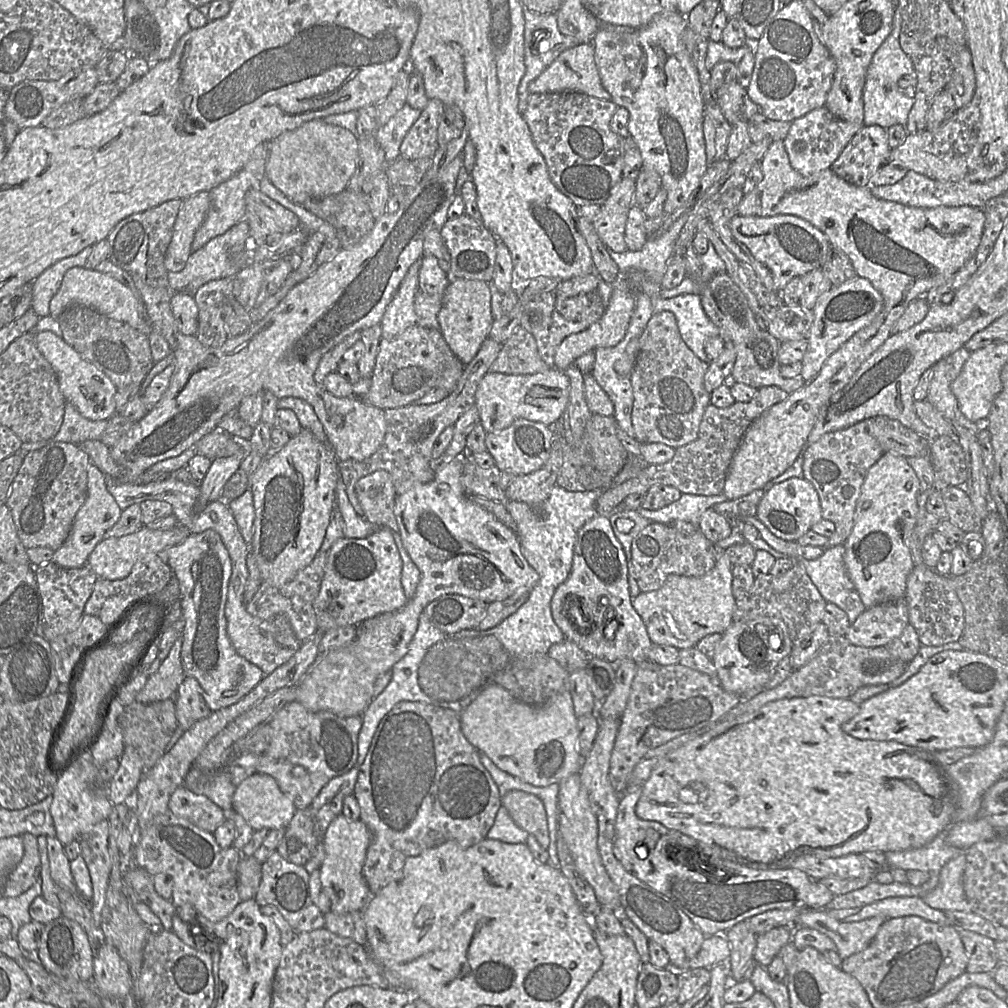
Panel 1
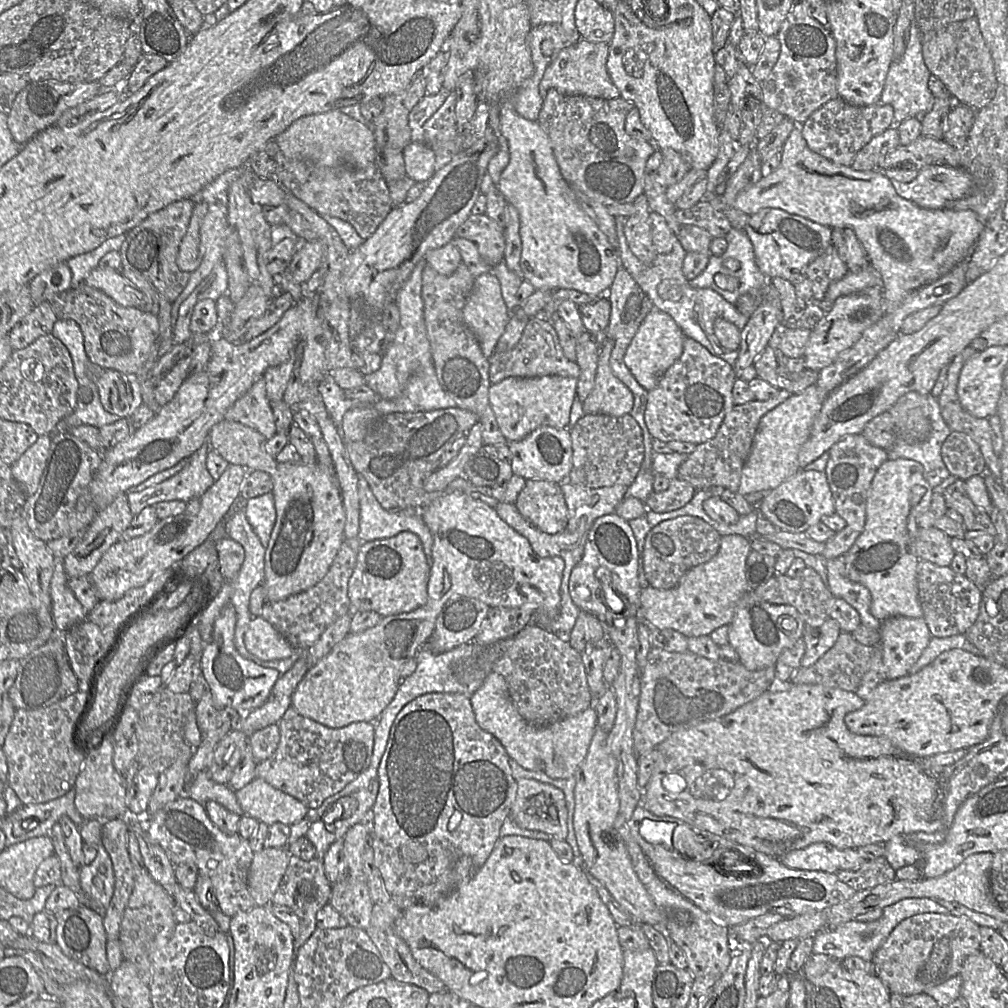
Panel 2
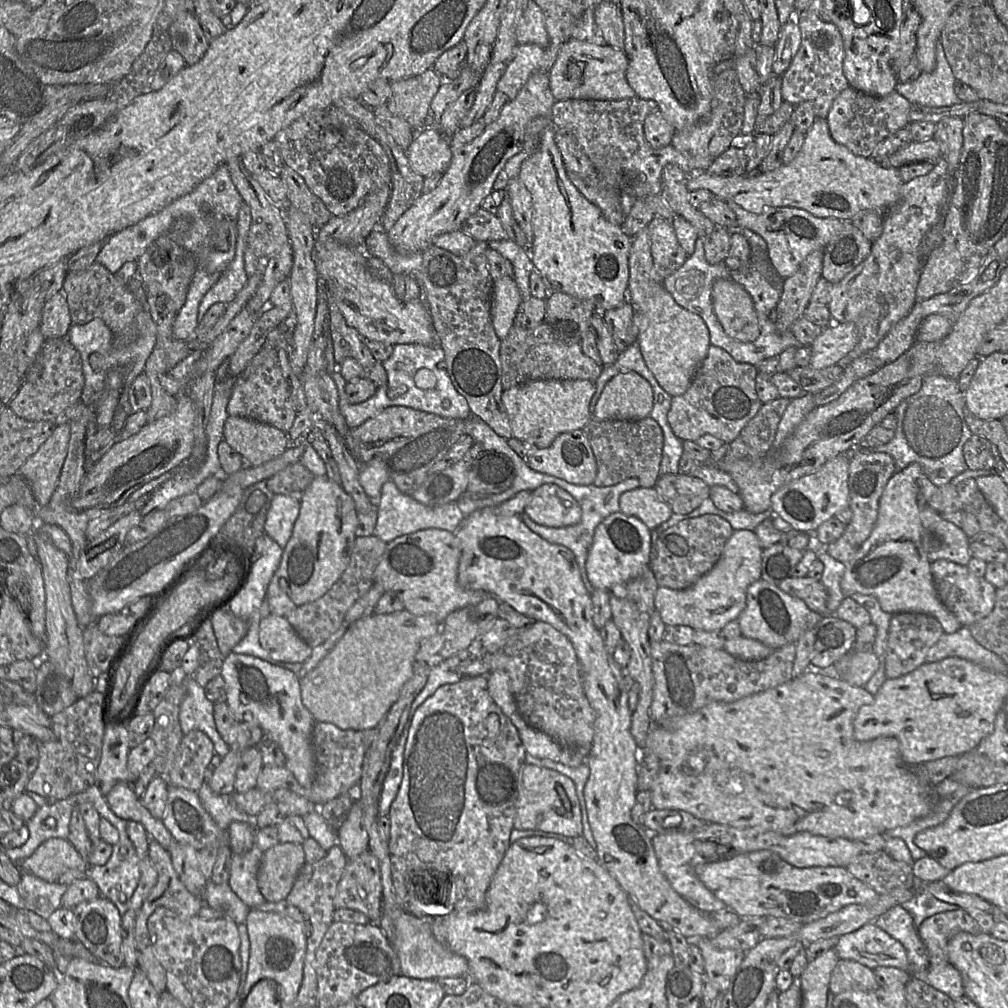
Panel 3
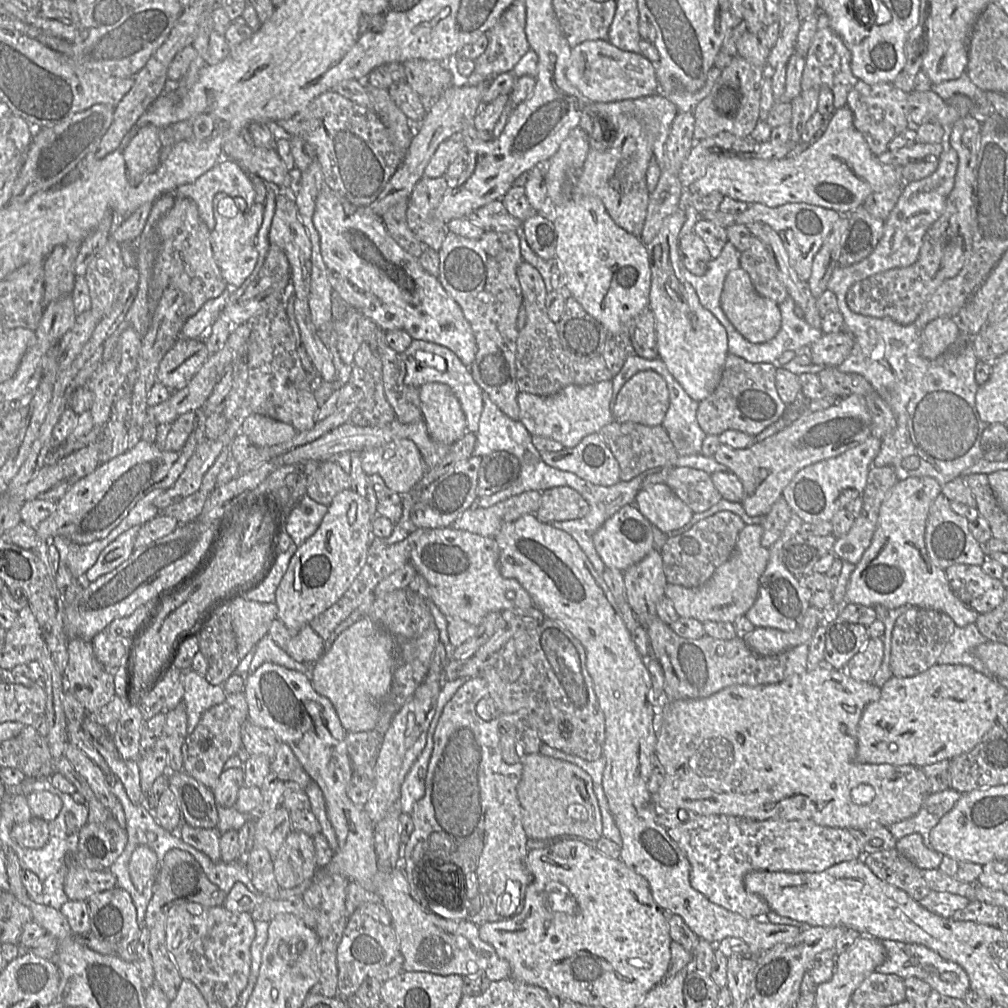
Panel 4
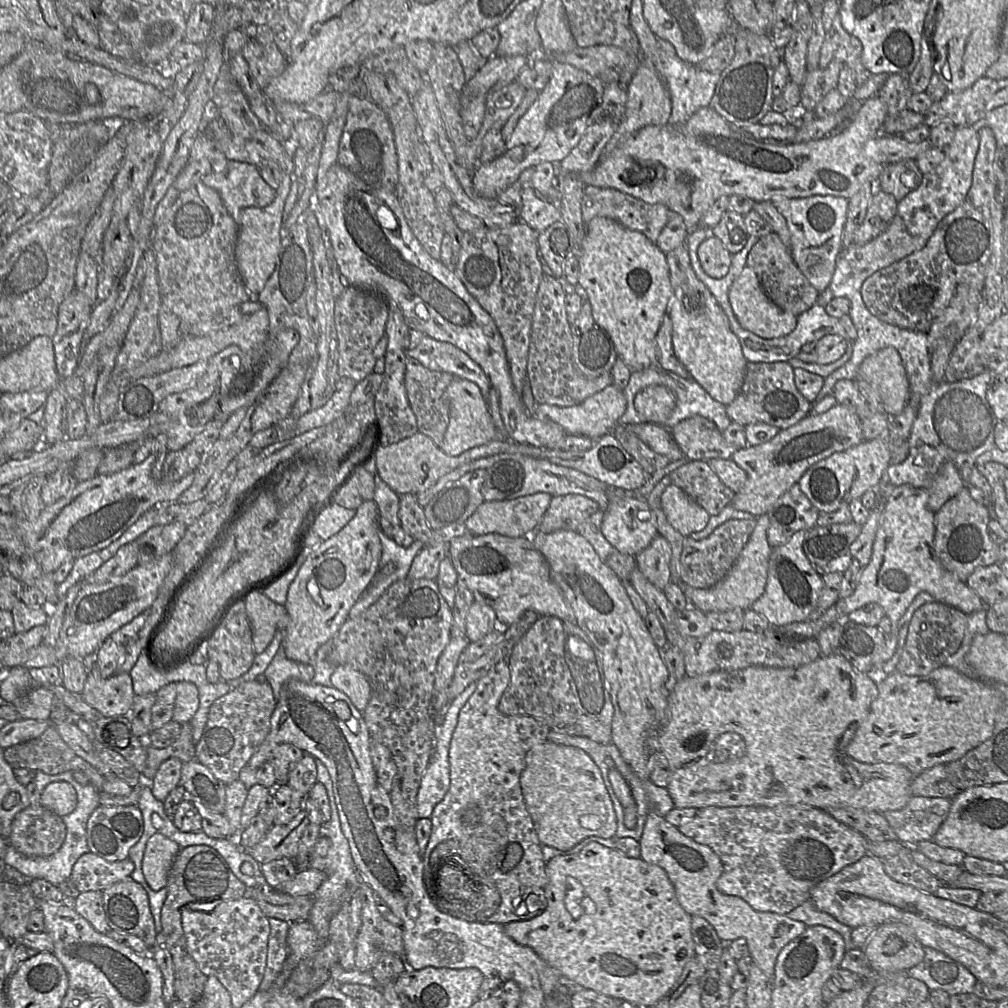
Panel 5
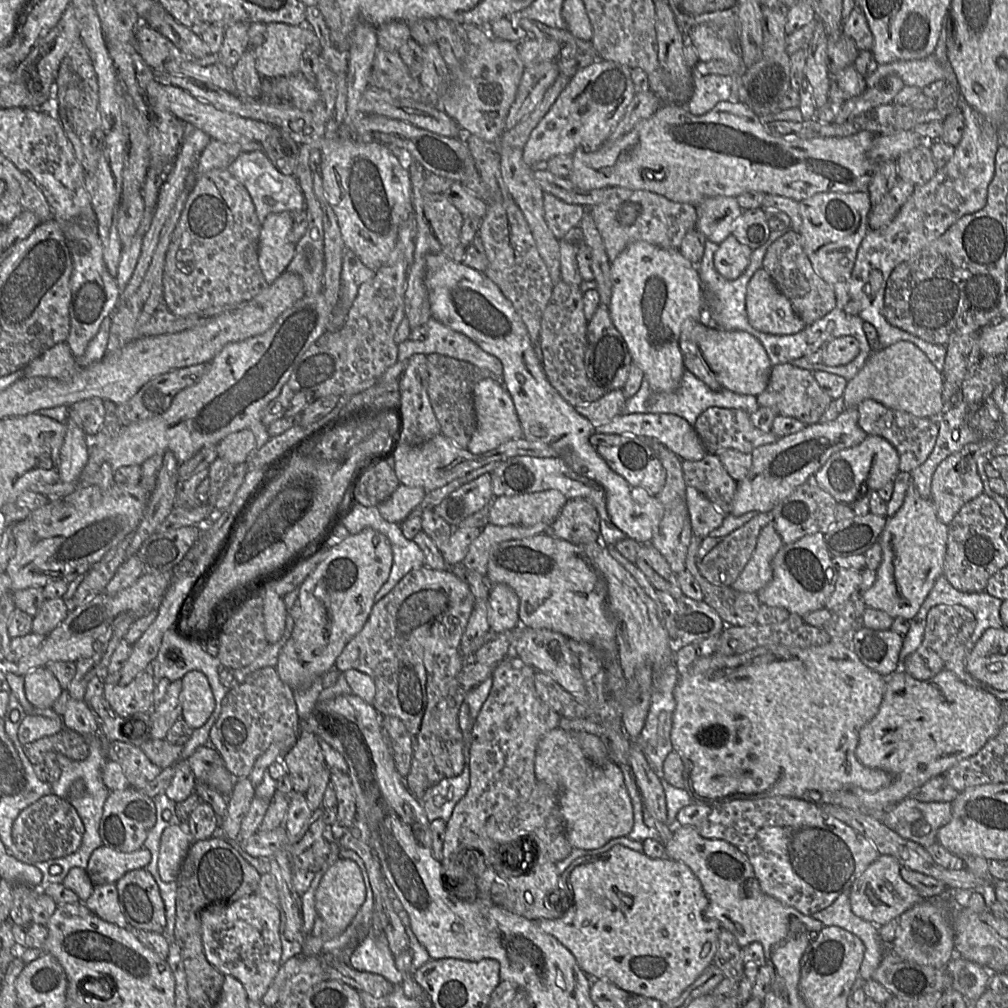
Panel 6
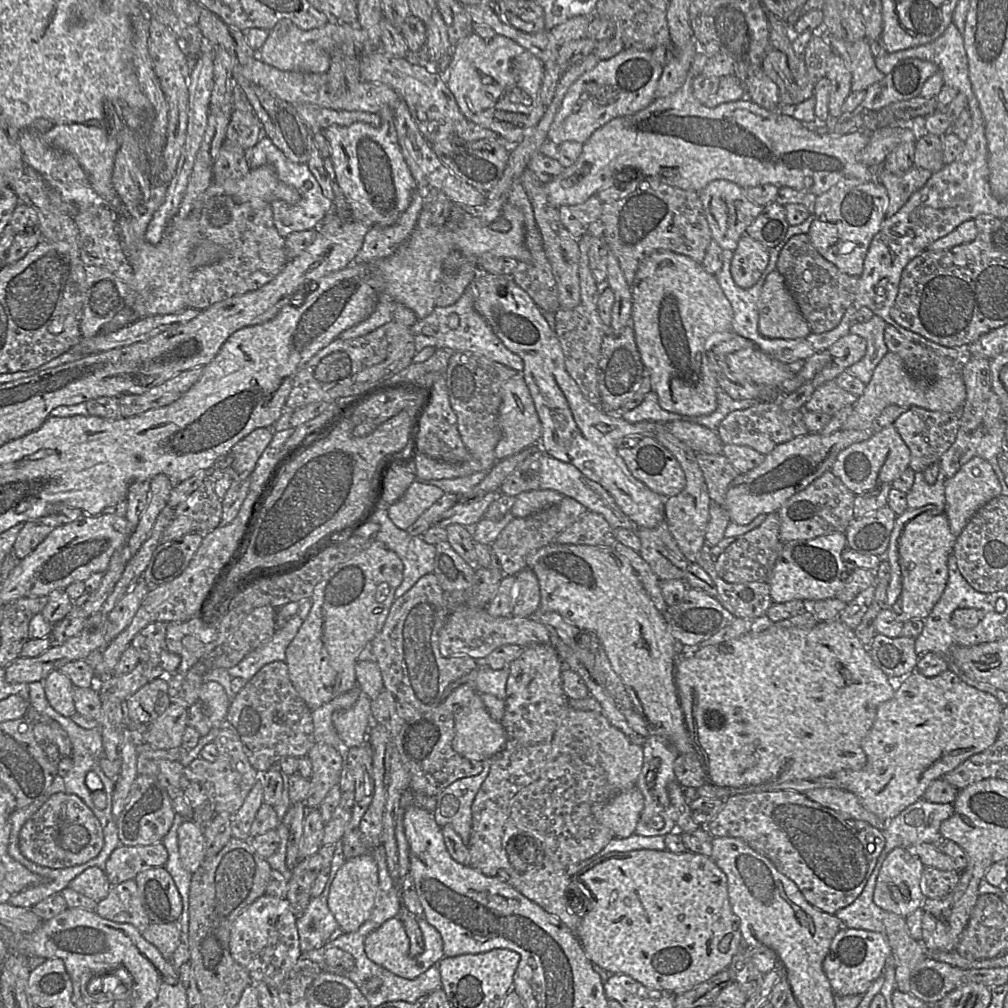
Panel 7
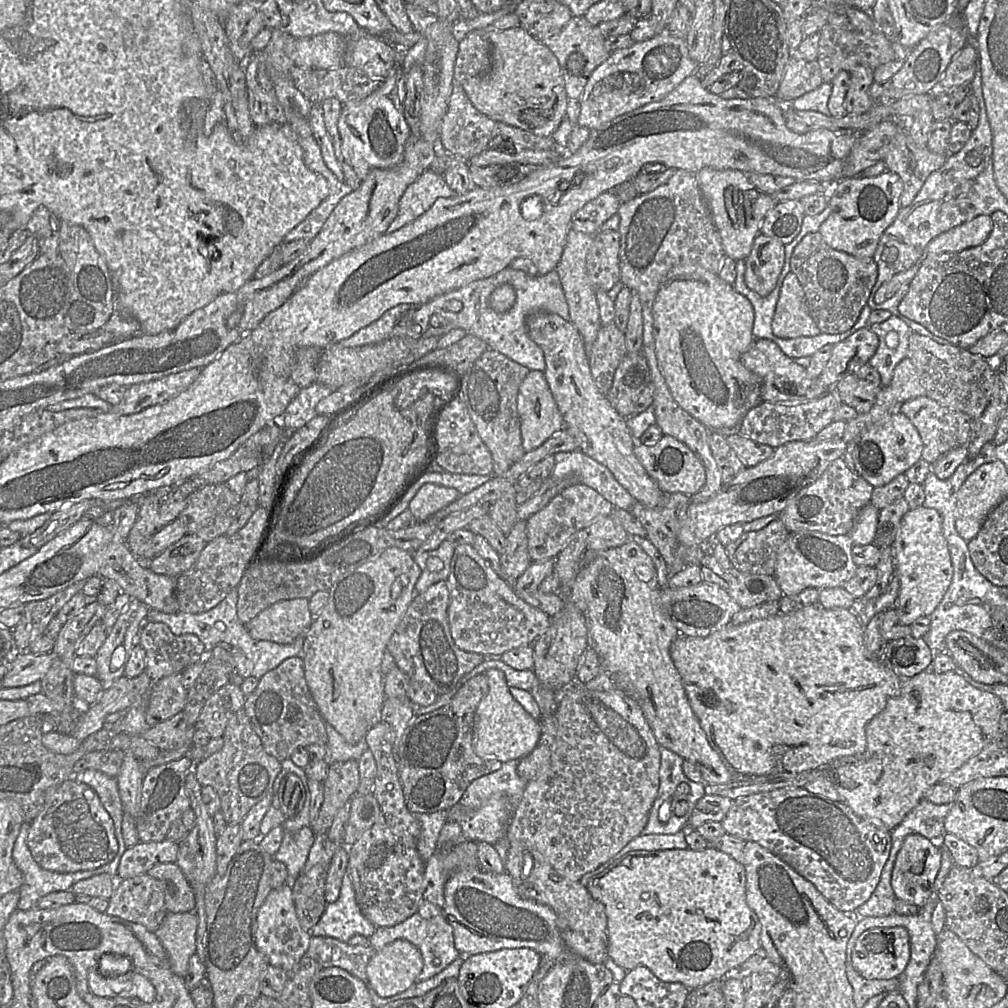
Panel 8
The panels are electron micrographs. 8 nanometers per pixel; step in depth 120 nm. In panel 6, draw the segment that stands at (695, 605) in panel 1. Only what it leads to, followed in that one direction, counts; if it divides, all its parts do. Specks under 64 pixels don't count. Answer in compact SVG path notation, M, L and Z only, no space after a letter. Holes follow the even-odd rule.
M772 521L761 530L751 558L731 587L749 593L763 589L772 580L772 560L782 546L784 543Z

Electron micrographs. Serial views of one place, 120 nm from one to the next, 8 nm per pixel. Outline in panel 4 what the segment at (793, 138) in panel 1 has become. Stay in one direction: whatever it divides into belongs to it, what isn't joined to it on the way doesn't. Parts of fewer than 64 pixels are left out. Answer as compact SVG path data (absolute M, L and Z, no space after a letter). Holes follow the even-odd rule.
M862 81L848 93L846 106L853 114L853 124L874 155L879 157L895 136L912 126L908 117L908 95L893 83L867 84Z

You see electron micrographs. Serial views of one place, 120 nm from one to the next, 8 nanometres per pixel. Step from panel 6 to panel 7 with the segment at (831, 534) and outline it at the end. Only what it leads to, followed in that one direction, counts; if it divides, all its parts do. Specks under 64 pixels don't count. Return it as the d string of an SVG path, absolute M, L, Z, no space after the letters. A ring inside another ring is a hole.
M886 505L868 516L854 519L844 532L846 548L865 555L884 557L897 517Z

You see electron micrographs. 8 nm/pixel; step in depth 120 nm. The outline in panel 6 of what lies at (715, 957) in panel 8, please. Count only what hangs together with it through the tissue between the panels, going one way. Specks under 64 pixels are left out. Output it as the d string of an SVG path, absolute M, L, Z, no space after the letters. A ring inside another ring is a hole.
M615 845L597 855L580 857L573 860L567 869L560 874L559 878L560 890L566 890L567 887L572 892L571 906L561 917L556 919L540 919L537 923L544 932L555 937L574 956L577 964L586 975L594 976L598 980L612 982L627 992L656 999L665 1005L677 999L712 964L713 957L718 948L718 935L722 926L717 920L705 917L704 912L708 905L708 898L701 882L685 863L667 857L650 858L643 852L632 850L623 845Z

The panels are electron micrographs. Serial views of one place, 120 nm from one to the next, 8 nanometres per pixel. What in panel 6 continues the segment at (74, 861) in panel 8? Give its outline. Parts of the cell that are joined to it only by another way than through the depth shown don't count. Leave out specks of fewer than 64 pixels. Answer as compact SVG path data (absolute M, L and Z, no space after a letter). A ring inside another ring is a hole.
M54 794L44 796L22 810L12 827L12 838L17 848L28 858L44 862L68 856L82 843L84 824L68 799Z

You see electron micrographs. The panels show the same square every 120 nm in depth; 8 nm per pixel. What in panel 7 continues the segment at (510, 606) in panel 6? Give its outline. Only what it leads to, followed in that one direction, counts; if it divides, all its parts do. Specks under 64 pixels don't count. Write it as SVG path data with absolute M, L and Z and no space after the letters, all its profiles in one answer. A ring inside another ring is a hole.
M527 568L515 574L514 577L519 584L519 594L511 616L534 616L540 605L539 582L535 573Z

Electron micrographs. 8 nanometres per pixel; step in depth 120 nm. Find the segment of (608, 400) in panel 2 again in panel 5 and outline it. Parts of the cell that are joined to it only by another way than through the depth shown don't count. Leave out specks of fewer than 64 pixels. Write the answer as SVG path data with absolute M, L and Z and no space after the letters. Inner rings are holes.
M662 385L648 386L634 398L634 407L647 422L661 424L675 406L675 395Z

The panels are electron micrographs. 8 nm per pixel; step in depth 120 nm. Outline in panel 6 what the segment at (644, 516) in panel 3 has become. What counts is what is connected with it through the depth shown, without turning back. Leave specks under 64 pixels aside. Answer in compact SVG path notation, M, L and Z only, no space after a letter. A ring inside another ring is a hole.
M687 487L686 503L693 536L703 540L722 525L725 514L695 488Z

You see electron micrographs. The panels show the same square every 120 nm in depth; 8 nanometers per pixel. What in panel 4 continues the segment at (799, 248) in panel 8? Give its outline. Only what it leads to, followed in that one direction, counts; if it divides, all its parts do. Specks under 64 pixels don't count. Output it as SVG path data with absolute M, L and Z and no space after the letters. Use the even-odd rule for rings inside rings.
M753 238L748 249L741 252L740 267L750 276L755 290L777 304L785 301L789 294L774 271L774 264L765 244Z

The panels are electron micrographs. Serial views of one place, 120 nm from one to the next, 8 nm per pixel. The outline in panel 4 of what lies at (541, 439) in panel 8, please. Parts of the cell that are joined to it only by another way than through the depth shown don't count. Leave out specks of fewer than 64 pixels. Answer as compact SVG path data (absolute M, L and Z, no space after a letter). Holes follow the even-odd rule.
M439 382L424 384L418 391L421 422L436 442L452 446L468 432L458 398L449 386Z

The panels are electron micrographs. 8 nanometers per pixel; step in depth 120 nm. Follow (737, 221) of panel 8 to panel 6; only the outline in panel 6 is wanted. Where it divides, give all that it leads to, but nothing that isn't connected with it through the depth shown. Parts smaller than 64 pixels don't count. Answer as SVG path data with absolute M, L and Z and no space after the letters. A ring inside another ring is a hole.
M727 196L706 198L696 206L696 210L697 230L717 244L731 235L732 225L743 211L735 197Z

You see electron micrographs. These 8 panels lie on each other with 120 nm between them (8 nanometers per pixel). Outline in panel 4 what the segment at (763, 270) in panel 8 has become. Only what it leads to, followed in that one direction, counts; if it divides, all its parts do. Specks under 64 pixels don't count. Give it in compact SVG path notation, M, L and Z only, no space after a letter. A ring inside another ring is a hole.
M688 234L679 238L681 264L695 275L706 273L712 260L704 241L696 234Z

